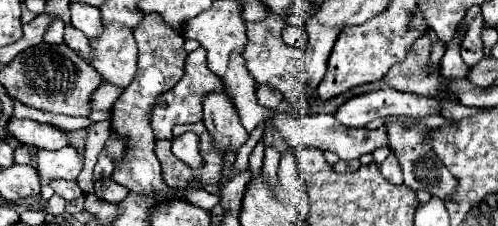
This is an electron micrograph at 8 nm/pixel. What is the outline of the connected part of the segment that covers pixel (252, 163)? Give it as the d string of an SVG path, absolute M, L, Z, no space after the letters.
M259 142L259 144L255 146L255 150L251 152L251 156L249 156L249 170L251 170L253 178L257 178L261 174L264 150L265 146L263 146L263 142Z

